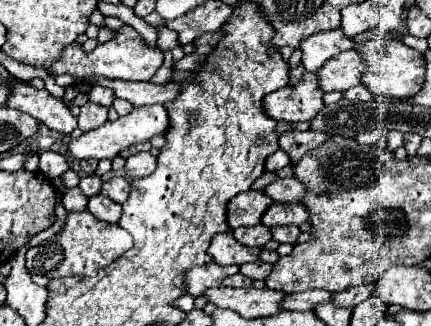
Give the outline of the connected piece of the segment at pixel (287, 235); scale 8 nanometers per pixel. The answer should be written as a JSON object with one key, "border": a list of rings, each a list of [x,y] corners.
{"border":[[[271,227],[271,235],[275,241],[279,243],[295,243],[297,241],[297,235],[299,235],[299,229],[297,227]]]}

